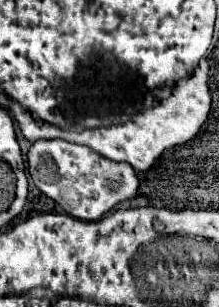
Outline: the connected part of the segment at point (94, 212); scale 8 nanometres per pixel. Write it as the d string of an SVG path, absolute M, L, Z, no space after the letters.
M38 140L28 152L28 172L34 184L52 198L66 214L80 220L100 220L122 200L134 198L140 180L126 162L110 162L90 148L66 140Z

